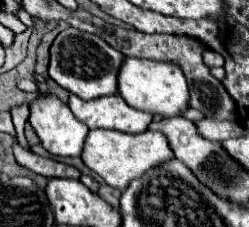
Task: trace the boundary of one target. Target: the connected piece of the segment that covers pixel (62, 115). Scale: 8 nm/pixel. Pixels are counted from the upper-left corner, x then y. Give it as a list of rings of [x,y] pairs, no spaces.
[[[42,95],[30,105],[32,127],[42,147],[56,157],[78,157],[82,153],[88,127],[74,117],[70,107],[56,95]]]

